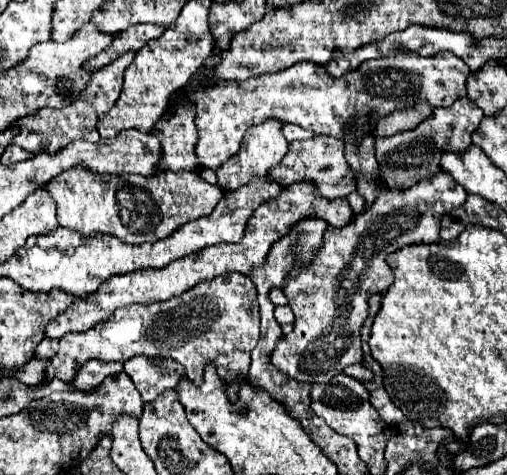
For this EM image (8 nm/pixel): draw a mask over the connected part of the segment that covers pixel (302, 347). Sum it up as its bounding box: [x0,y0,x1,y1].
[271,172,467,384]

